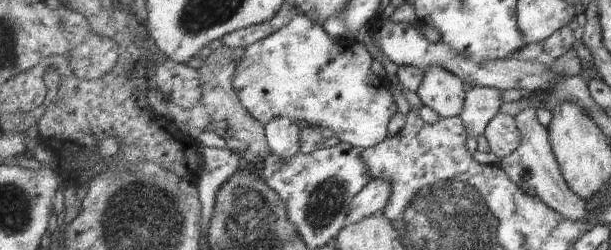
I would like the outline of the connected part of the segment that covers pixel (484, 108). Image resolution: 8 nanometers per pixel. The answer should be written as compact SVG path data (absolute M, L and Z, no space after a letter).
M484 86L468 87L460 119L465 123L469 135L476 138L484 134L492 118L501 111L503 104L502 90Z

